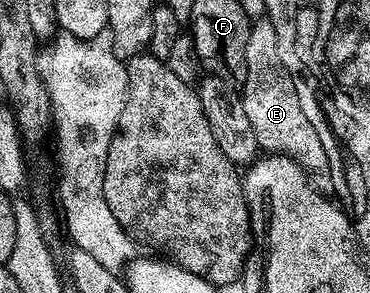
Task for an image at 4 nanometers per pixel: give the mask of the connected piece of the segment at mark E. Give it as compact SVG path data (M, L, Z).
M269 17L255 18L250 24L242 81L240 94L244 113L248 113L248 122L252 124L252 133L256 133L259 148L266 153L287 155L289 159L295 159L323 195L333 196L334 182L328 153L324 153L320 133L312 129L312 121L308 121L308 117L304 117L304 109L300 109L296 85L284 69L284 61L280 57L280 41L276 41L276 25L272 25Z

